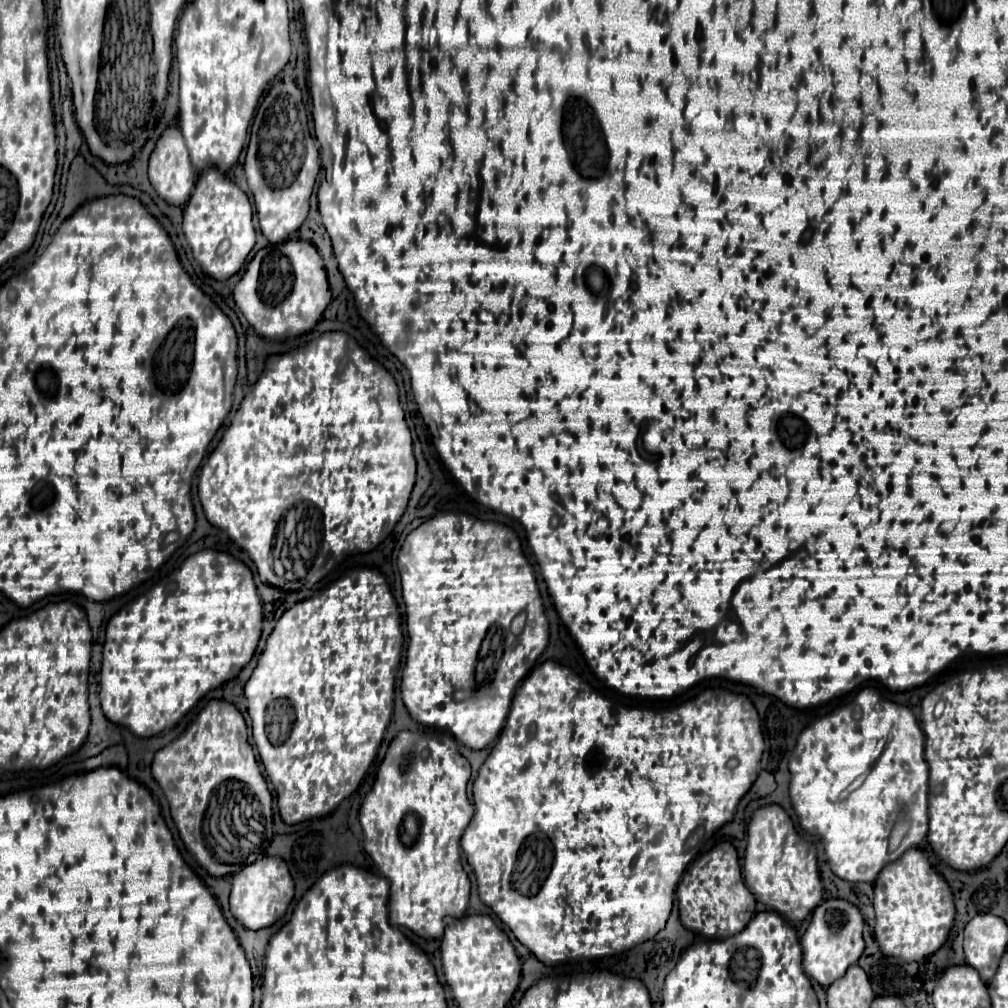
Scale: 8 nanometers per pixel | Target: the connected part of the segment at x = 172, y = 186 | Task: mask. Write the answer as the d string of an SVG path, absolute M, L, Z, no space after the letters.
M168 125L162 131L162 135L158 137L158 141L154 145L154 151L150 155L150 161L148 161L148 177L150 177L150 183L156 189L156 193L162 199L166 199L170 205L184 205L188 201L188 197L194 189L196 175L194 175L184 139L180 137L180 127L178 125Z

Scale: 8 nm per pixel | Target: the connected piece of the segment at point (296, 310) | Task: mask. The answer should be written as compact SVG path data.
M288 239L260 249L234 289L234 301L260 337L286 339L308 333L330 303L324 261L310 241Z

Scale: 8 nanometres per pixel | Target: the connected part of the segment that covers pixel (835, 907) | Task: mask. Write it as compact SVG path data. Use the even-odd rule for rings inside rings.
M826 899L822 901L810 919L810 925L802 937L804 951L804 971L812 979L816 979L822 987L828 987L832 981L842 977L850 965L854 965L864 951L864 917L860 909L846 899Z

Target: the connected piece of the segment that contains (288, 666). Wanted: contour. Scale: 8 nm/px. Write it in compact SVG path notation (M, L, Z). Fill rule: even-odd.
M370 567L350 569L346 575L332 581L328 587L324 587L318 595L304 599L304 601L298 601L294 607L284 611L284 615L278 619L274 631L266 639L264 651L258 657L258 665L252 671L252 675L244 687L244 695L248 699L248 713L252 719L252 737L254 737L254 743L258 747L264 769L270 775L270 781L278 793L278 807L280 807L280 815L282 815L284 823L292 825L292 823L306 821L308 817L324 817L324 815L332 813L338 807L338 803L344 797L348 797L350 793L354 793L356 787L360 785L360 781L364 779L368 767L372 765L372 761L378 753L384 731L386 731L390 717L392 717L396 671L398 671L400 657L402 657L402 645L404 645L404 635L402 635L398 605L390 593L390 587L386 585L384 577L376 569L370 569Z

